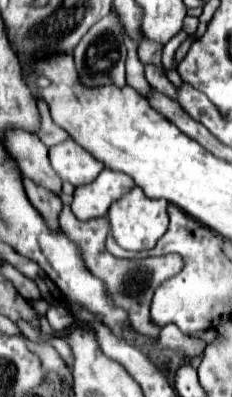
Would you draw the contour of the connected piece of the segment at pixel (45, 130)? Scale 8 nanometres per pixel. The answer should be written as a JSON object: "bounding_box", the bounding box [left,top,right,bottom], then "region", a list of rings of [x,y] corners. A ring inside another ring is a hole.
{"bounding_box":[38,101,68,145],"region":[[[38,101],[38,109],[40,109],[40,115],[42,115],[42,125],[40,125],[40,131],[38,131],[38,137],[44,145],[56,145],[64,139],[68,139],[68,133],[64,133],[58,125],[54,125],[54,121],[50,119],[50,113],[46,109],[46,103],[40,103]]]}

